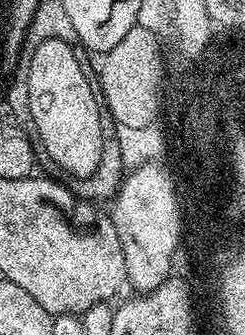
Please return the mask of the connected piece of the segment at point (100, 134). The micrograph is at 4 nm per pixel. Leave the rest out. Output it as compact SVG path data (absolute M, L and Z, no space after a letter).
M57 37L42 40L31 48L26 94L38 143L40 138L45 153L62 170L69 171L79 180L94 173L98 167L104 152L104 124L98 92L90 87L89 72L84 72L76 56L77 48L72 48L70 44L67 38Z

